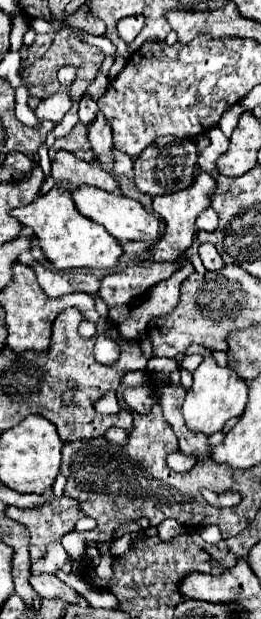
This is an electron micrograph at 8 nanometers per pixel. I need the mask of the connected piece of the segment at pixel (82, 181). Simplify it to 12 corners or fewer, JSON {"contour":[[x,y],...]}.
{"contour":[[69,151],[53,157],[47,193],[63,179],[73,191],[81,185],[121,191],[109,171],[77,159]]}

